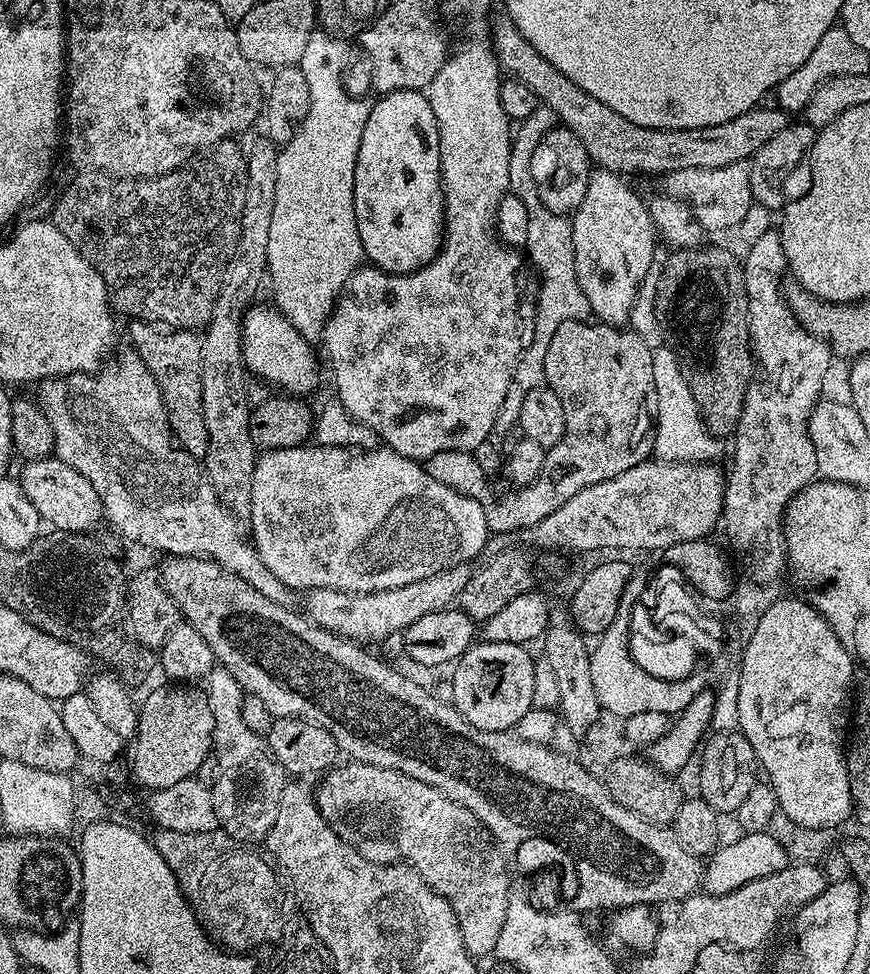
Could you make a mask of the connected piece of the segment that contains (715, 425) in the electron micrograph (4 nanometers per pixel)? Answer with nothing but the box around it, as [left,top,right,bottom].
[656,246,754,438]

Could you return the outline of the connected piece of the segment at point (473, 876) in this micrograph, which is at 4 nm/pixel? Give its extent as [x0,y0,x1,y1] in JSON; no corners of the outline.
[314,763,510,957]

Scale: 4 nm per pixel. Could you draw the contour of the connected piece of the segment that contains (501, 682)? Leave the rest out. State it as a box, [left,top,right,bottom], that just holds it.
[451,642,536,732]

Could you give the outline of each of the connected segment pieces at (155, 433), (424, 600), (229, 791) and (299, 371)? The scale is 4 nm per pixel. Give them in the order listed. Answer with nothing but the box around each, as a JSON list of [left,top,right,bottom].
[[34,348,293,605],[304,564,473,642],[206,666,286,846],[240,307,320,397]]

